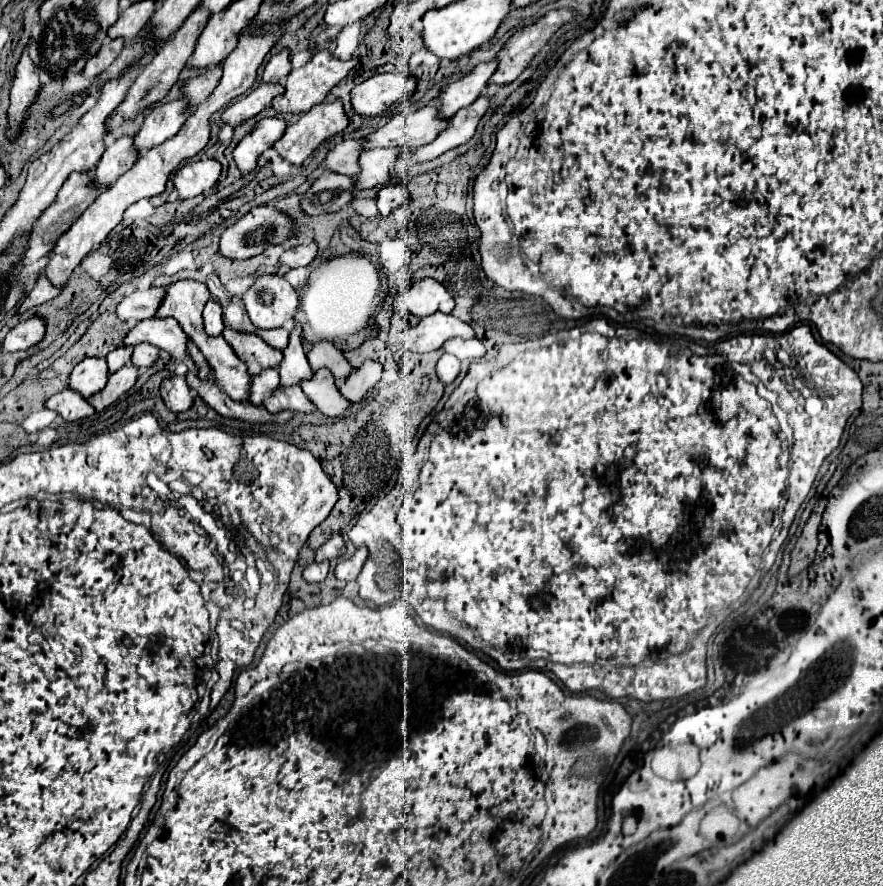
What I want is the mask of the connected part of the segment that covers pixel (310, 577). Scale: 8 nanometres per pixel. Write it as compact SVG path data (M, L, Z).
M314 562L314 564L304 568L304 580L310 584L322 582L326 578L326 574L328 574L328 562L320 562L320 564Z

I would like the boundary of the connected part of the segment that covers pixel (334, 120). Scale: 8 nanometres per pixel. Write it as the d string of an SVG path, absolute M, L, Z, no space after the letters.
M342 102L318 104L310 112L302 114L300 120L286 128L284 136L274 142L274 150L294 166L302 162L328 138L340 134L348 126L348 118L342 110Z

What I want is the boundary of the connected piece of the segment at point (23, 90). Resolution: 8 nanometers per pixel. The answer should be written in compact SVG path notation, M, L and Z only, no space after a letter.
M26 50L16 66L14 84L10 90L10 136L18 132L22 118L26 116L26 108L34 102L38 88L40 88L40 80L34 70L34 62L30 60L30 54Z

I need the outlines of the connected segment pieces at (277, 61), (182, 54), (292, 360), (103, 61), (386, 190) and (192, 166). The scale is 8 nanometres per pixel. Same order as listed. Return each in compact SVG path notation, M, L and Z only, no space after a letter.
M288 50L278 52L276 56L272 56L272 60L266 64L262 80L268 84L284 84L286 76L290 74L290 58L288 58Z
M196 8L194 14L190 14L190 20L186 20L186 24L182 24L182 28L178 30L178 36L174 36L174 40L170 40L170 44L162 44L162 48L158 48L158 52L146 64L146 68L142 68L142 72L138 74L138 80L134 80L134 86L126 94L126 100L114 110L114 114L116 112L122 112L124 118L134 118L148 104L158 102L158 100L162 100L166 96L166 92L178 82L178 76L180 76L182 68L186 66L188 58L192 56L194 46L196 46L196 40L202 34L202 30L206 28L208 18L210 18L210 12L206 8Z
M298 326L290 332L290 344L286 346L286 350L282 354L284 354L284 360L280 362L278 372L280 372L280 380L282 380L284 388L300 384L302 380L314 378L314 372L308 364L306 352L304 352L304 346L300 340L300 328Z
M122 38L106 40L106 42L102 44L102 48L90 58L90 62L86 62L82 74L84 74L88 80L92 80L92 78L96 78L98 74L102 74L102 72L118 58L118 54L122 52L122 44L124 44Z
M402 184L384 186L376 196L376 204L378 204L378 210L382 216L390 216L392 210L406 204L406 200L408 200L408 192Z
M196 160L184 164L176 170L174 176L174 188L178 192L178 198L194 198L204 190L212 188L220 178L220 170L222 166L218 160Z

